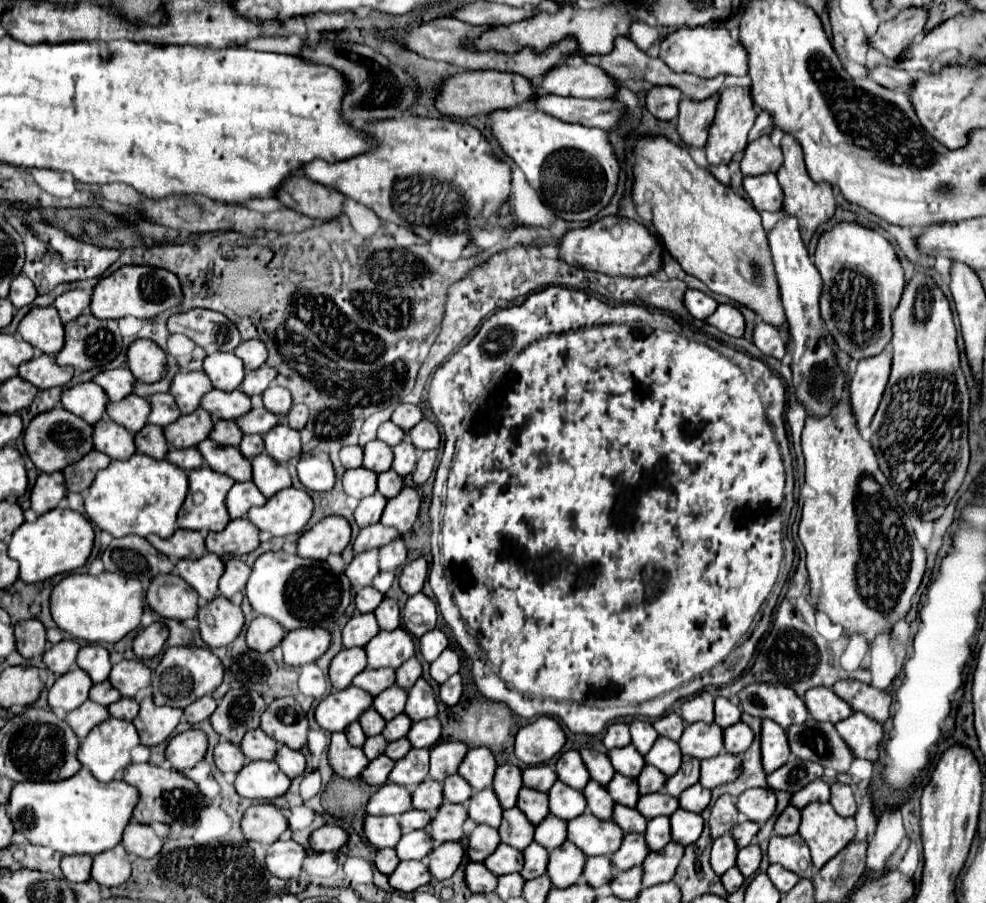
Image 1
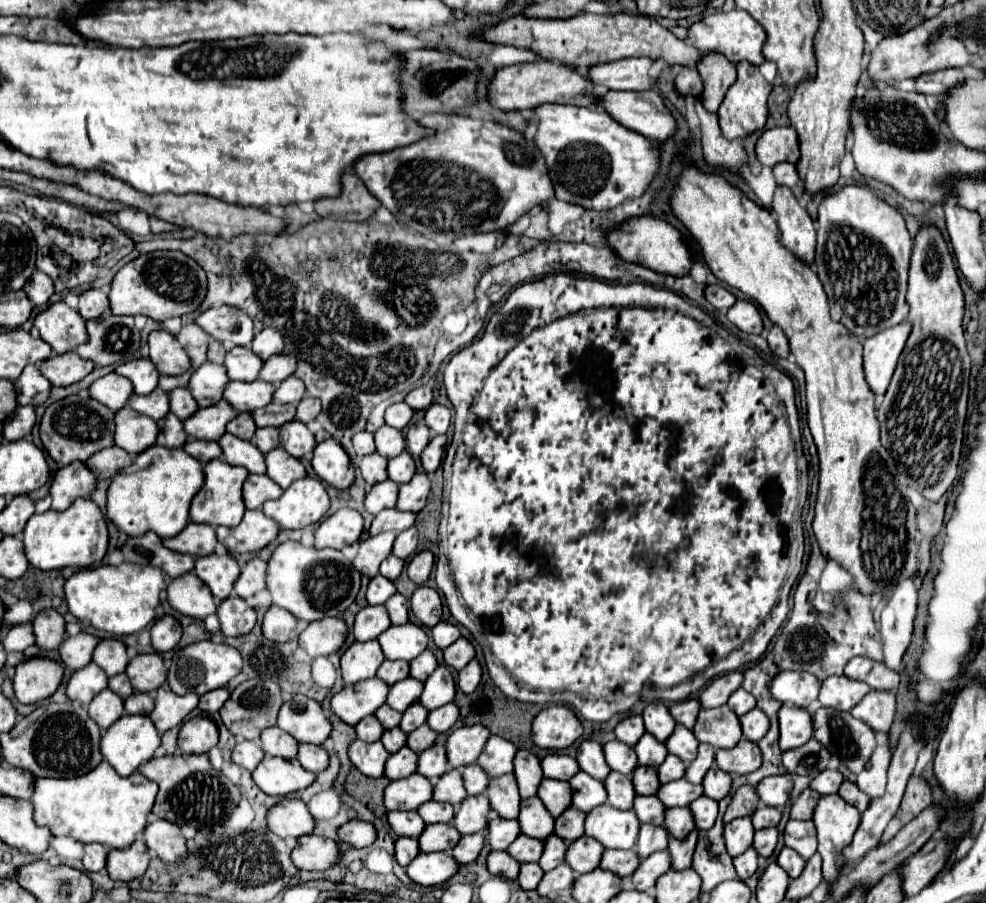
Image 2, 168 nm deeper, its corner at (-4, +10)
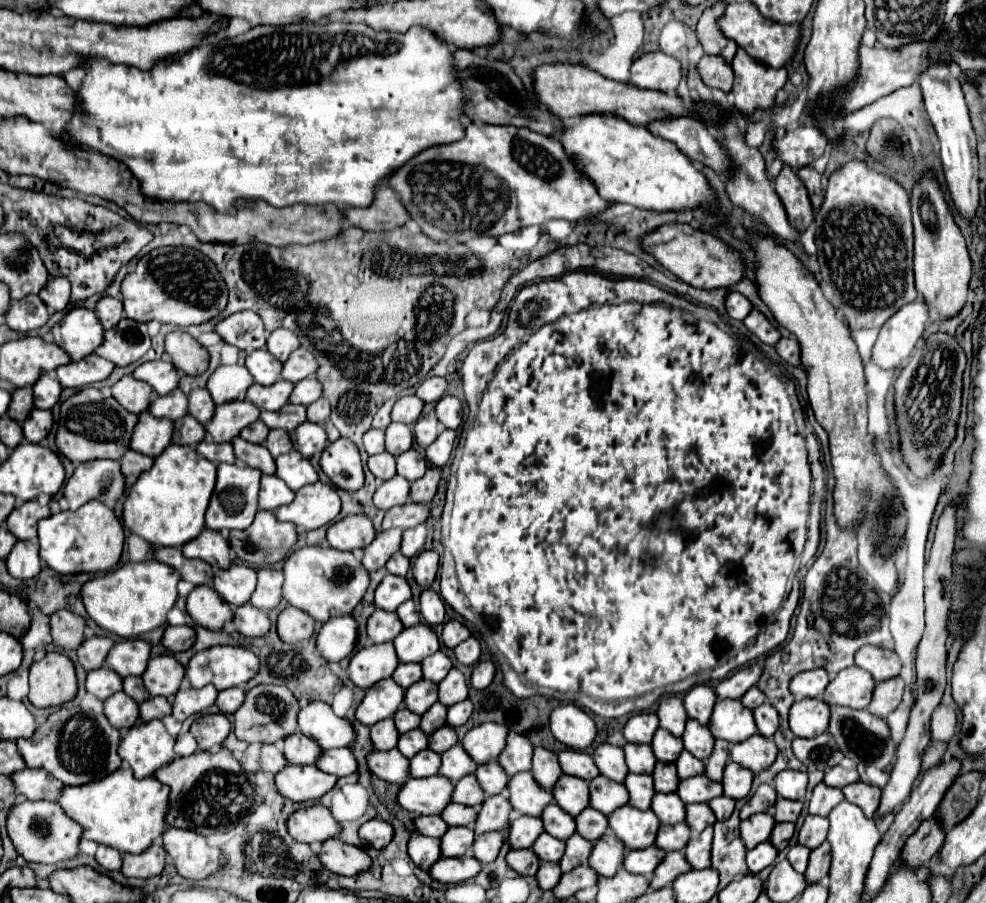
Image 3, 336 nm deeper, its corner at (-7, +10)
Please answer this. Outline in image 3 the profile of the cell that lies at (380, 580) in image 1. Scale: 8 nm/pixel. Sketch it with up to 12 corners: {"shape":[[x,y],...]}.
{"shape":[[400,552],[386,562],[386,570],[406,576],[410,560]]}

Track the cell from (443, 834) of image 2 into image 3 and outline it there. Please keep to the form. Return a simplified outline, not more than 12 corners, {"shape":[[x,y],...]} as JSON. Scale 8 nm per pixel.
{"shape":[[470,826],[448,828],[442,856],[464,856],[474,842]]}

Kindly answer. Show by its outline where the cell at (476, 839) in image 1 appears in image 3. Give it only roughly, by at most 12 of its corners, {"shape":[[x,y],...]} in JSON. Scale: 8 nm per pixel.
{"shape":[[520,816],[508,828],[512,848],[530,848],[544,826]]}

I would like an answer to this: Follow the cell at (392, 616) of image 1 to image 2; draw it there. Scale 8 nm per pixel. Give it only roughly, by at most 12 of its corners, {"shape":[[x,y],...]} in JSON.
{"shape":[[393,594],[385,604],[393,624],[409,622],[407,600]]}

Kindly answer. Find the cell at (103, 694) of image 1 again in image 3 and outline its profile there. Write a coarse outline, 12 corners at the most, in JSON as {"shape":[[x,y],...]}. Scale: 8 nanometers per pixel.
{"shape":[[140,676],[124,678],[124,692],[138,704],[150,698]]}

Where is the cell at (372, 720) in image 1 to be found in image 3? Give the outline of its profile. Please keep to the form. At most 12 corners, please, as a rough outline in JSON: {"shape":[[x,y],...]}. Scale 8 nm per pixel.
{"shape":[[406,710],[392,716],[400,732],[414,730],[420,724],[420,716]]}

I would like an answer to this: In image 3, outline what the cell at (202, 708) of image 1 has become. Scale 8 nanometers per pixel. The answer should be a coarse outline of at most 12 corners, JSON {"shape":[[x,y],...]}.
{"shape":[[242,688],[218,692],[216,708],[232,714],[244,700]]}

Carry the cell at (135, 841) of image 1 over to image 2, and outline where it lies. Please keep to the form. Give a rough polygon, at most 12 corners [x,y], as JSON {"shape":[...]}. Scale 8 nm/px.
{"shape":[[155,820],[145,828],[147,848],[163,862],[189,854],[181,828]]}

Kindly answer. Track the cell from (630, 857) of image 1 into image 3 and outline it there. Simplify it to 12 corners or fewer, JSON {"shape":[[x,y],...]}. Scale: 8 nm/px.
{"shape":[[684,822],[660,826],[656,846],[664,852],[684,850],[690,828]]}

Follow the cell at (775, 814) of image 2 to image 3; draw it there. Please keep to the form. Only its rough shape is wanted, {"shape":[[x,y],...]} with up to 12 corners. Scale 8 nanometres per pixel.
{"shape":[[778,798],[776,822],[796,822],[800,802]]}

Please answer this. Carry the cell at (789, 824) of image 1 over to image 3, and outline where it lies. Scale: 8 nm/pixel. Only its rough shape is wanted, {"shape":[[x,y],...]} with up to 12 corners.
{"shape":[[818,784],[808,814],[828,816],[844,800],[842,790]]}

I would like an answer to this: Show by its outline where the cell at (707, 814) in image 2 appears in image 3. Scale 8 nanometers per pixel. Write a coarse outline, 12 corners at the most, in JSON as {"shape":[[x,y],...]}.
{"shape":[[712,798],[708,806],[718,820],[728,820],[736,800]]}

